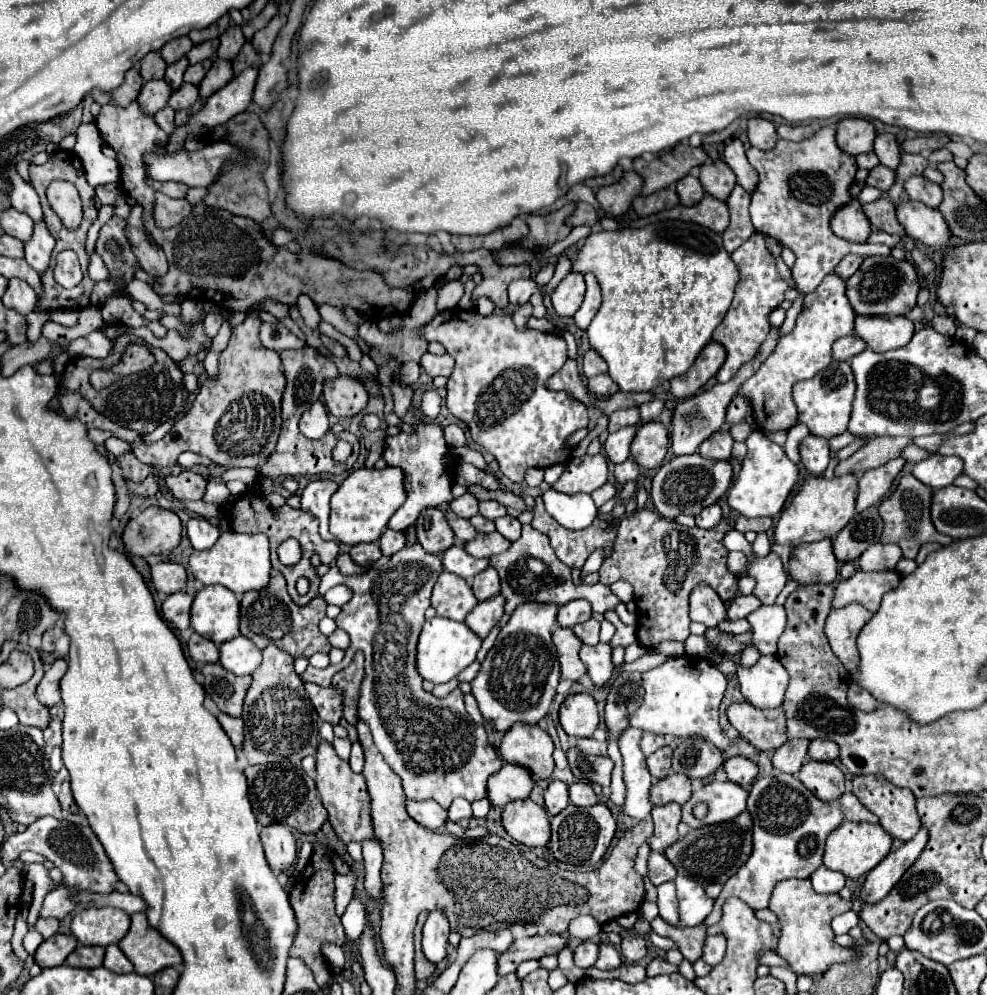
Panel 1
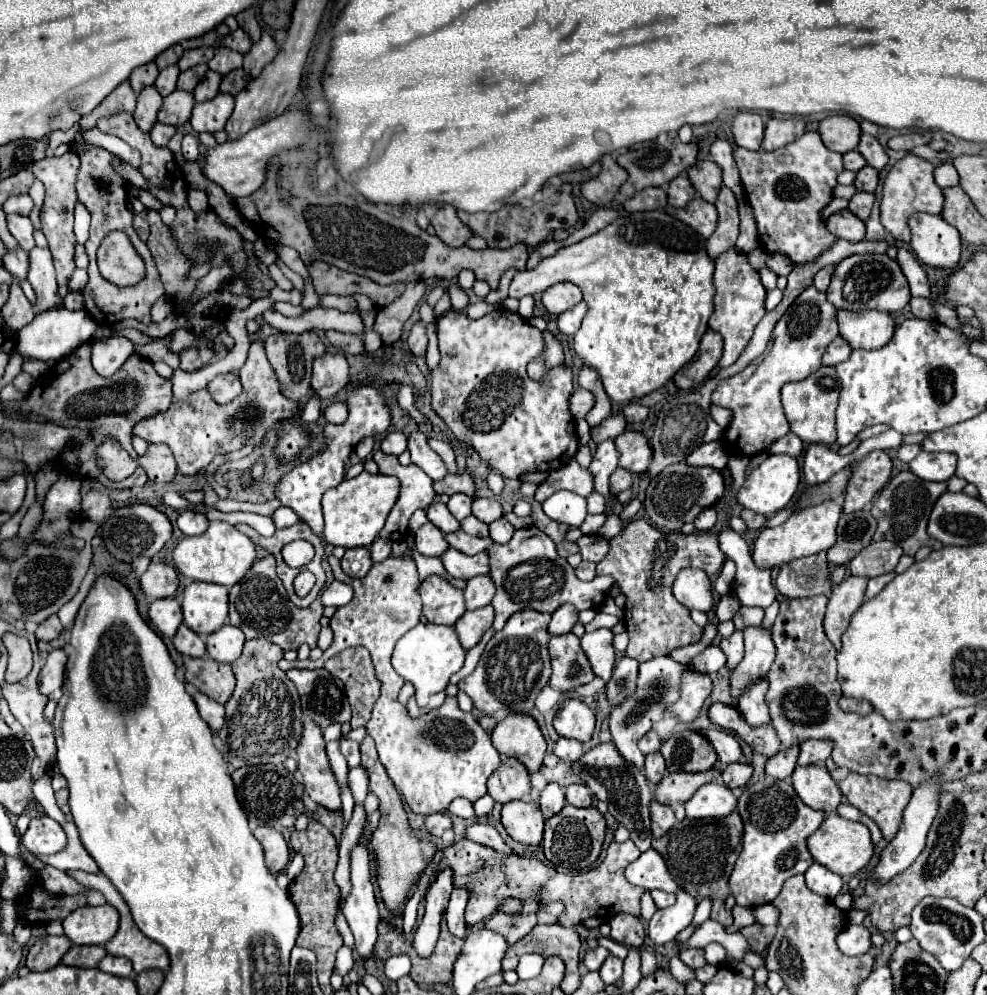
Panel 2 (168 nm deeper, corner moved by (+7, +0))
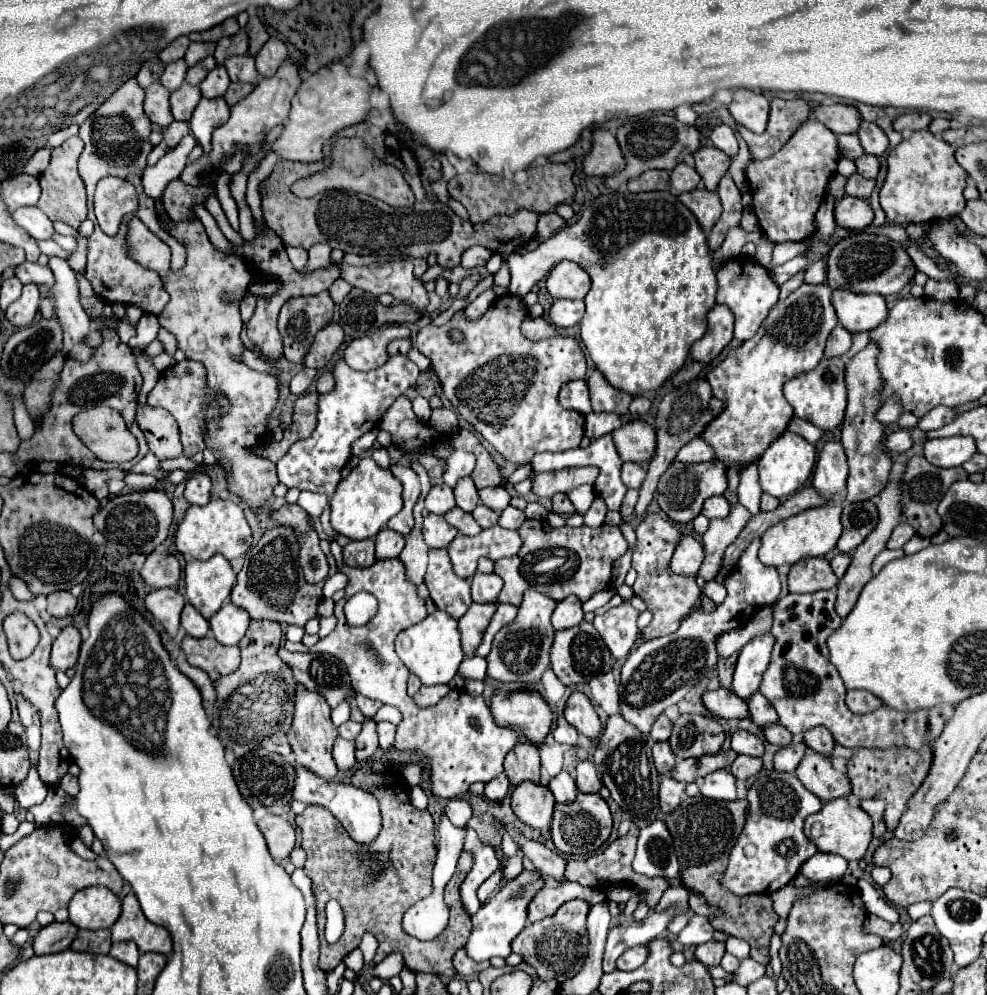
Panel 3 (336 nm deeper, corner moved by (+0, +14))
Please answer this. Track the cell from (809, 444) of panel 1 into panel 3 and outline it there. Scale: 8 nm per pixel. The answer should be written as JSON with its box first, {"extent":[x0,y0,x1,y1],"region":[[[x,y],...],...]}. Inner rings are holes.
{"extent":[813,441,847,499],"region":[[[827,441],[817,457],[813,485],[819,493],[833,499],[835,493],[843,489],[845,479],[847,479],[847,457],[843,445],[839,441]]]}

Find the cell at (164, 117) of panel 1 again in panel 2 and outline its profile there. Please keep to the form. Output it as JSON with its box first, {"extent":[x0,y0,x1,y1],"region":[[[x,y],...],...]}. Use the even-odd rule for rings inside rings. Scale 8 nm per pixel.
{"extent":[150,123,176,147],"region":[[[156,123],[154,129],[150,131],[150,137],[154,141],[156,147],[166,147],[168,141],[174,137],[176,133],[176,127],[168,127],[168,125],[162,125],[162,123]]]}

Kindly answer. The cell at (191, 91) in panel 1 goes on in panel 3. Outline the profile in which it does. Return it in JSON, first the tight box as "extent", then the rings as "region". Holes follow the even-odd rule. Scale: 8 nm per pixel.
{"extent":[169,83,201,121],"region":[[[183,83],[177,91],[171,93],[171,99],[169,99],[173,117],[179,119],[179,121],[189,121],[199,99],[201,99],[201,89]]]}

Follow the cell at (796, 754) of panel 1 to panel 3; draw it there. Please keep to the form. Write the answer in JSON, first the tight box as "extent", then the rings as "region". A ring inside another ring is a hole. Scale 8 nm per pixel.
{"extent":[775,741,807,771],"region":[[[803,741],[801,743],[791,743],[783,749],[779,749],[775,753],[775,769],[777,771],[795,771],[799,761],[803,759],[805,749],[807,749],[807,745],[803,745]]]}

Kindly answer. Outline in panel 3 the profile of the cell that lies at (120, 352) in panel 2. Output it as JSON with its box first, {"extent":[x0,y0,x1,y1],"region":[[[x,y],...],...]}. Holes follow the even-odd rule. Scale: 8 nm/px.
{"extent":[129,313,159,349],"region":[[[145,313],[145,315],[137,321],[137,325],[135,325],[133,329],[135,329],[135,335],[129,339],[129,347],[131,347],[131,349],[135,349],[135,347],[145,349],[145,347],[157,337],[157,331],[159,331],[157,315]]]}

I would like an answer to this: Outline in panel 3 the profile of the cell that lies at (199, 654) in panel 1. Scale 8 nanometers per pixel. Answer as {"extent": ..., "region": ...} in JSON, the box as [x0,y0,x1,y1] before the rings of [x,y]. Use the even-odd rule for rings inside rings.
{"extent":[181,603,209,637],"region":[[[189,603],[185,605],[183,613],[181,613],[181,627],[187,631],[187,635],[191,637],[205,637],[209,633],[209,621],[197,613],[195,607],[191,607]]]}

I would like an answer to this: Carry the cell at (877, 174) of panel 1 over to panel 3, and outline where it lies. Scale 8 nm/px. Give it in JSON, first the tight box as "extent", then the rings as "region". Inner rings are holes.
{"extent":[855,155,879,179],"region":[[[863,155],[855,161],[857,165],[857,173],[861,177],[867,177],[867,179],[877,179],[877,173],[879,173],[879,161],[875,155]]]}

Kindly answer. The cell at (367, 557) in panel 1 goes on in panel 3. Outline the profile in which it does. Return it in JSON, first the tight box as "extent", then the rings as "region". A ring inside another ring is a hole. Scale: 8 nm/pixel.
{"extent":[343,539,377,567],"region":[[[373,539],[349,541],[343,547],[343,559],[350,567],[369,567],[369,565],[373,565],[377,561]]]}

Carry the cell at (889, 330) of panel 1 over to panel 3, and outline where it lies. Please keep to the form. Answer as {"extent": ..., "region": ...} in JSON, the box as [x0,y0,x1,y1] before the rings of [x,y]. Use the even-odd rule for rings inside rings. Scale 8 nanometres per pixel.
{"extent":[833,289,887,333],"region":[[[837,289],[833,293],[833,307],[837,311],[839,323],[851,333],[873,331],[887,319],[887,303],[879,295],[859,295]]]}

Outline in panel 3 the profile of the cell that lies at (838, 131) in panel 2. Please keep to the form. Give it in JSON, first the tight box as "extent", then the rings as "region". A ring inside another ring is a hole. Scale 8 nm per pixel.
{"extent":[815,105,861,133],"region":[[[819,105],[815,109],[817,119],[827,125],[833,133],[857,133],[861,125],[861,115],[851,105]]]}

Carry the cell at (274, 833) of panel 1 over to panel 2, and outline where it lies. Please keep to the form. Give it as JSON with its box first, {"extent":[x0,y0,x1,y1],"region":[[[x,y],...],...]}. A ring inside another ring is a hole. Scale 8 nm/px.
{"extent":[254,827,290,875],"region":[[[258,827],[254,831],[254,837],[264,847],[266,867],[272,871],[272,875],[282,873],[290,861],[290,847],[288,847],[286,839],[282,837],[282,833],[272,827]]]}

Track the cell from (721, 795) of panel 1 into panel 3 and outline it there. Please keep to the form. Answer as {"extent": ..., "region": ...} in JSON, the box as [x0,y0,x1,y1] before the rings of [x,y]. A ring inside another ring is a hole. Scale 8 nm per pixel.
{"extent":[701,769,737,801],"region":[[[717,769],[715,773],[707,775],[701,783],[701,795],[707,799],[723,799],[735,801],[737,799],[737,785],[735,777],[727,769]]]}

